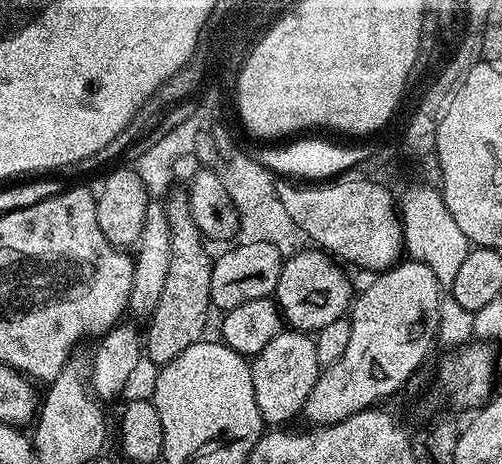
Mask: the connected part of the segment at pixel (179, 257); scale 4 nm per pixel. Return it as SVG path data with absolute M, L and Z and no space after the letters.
M186 191L176 196L168 195L165 203L169 230L171 231L171 261L169 274L165 278L165 290L161 290L161 298L146 321L145 356L162 366L173 362L181 350L189 350L198 340L204 339L207 328L207 311L212 311L209 282L211 281L212 253L207 253L205 237L199 231L197 222L193 220L191 202Z

